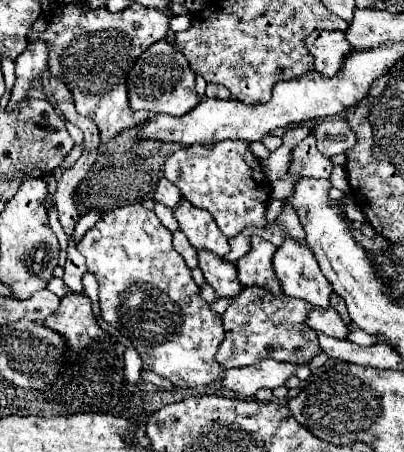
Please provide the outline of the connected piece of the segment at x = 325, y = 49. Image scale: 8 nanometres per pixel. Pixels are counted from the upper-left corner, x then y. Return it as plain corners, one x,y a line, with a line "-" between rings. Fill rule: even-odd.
315,30
305,40
309,52
315,58
315,70
323,76
337,76
343,60
353,50
345,38
345,32
339,30

